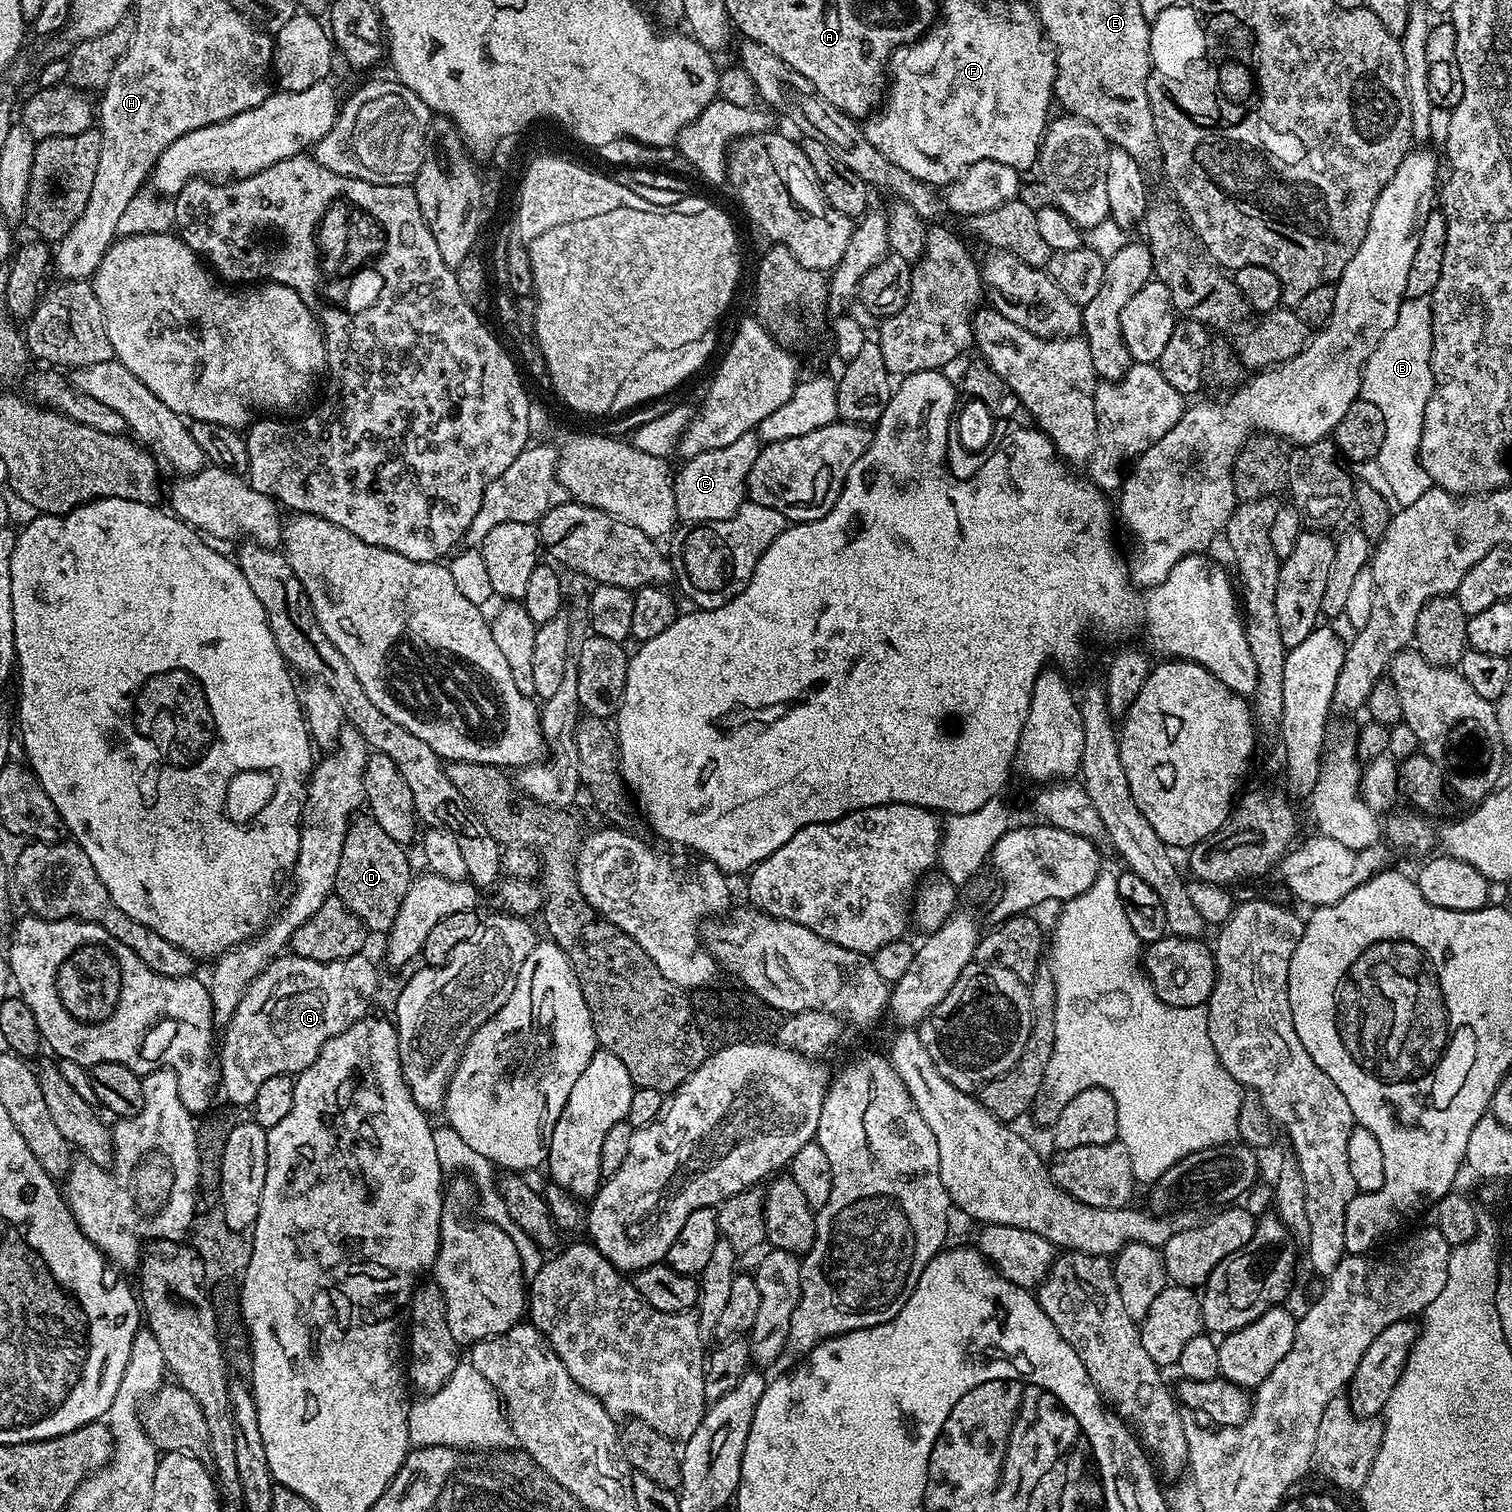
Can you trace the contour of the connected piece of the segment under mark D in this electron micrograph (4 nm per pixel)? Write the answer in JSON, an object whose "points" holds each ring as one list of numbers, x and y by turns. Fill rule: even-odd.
{"points":[[357,815,352,825,346,830,334,892,340,897,341,902,364,923,369,933,387,934,394,926,394,918,398,918,398,910,402,910,402,898,406,898,406,890,412,885,414,879,412,864,404,852,407,852,405,845,394,842,394,838,385,834,382,826,378,826,378,822,374,822,371,815]]}

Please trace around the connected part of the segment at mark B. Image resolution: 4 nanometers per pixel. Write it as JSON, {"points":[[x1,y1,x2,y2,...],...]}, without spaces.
{"points":[[1405,298,1398,310,1398,318,1394,318,1394,326,1390,326,1390,330,1382,334,1382,342,1378,342,1374,354,1370,354,1366,362,1360,379,1360,396,1366,402,1374,402,1374,406,1382,410,1382,418,1396,420,1396,424,1408,424,1408,432,1400,432,1400,436,1392,436,1392,432,1386,432,1382,445,1392,444,1392,448,1408,448,1408,500,1414,502,1418,502,1418,498,1422,498,1422,494,1426,494,1426,490,1433,487,1432,479,1428,477,1420,461,1426,402,1430,402,1432,397,1432,386,1432,298]]}

